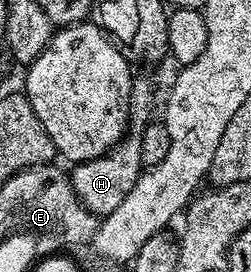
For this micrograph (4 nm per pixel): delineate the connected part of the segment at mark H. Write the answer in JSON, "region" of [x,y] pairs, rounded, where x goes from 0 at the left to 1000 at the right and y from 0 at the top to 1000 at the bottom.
{"region":[[[562,287],[534,290],[530,342],[514,364],[514,471],[530,474],[486,507],[438,559],[375,588],[339,588],[323,603],[291,603],[275,632],[275,665],[335,765],[390,801],[446,787],[466,761],[522,713],[522,684],[566,640],[562,610],[562,493],[558,478],[602,452],[594,419],[610,404],[614,313]]]}

